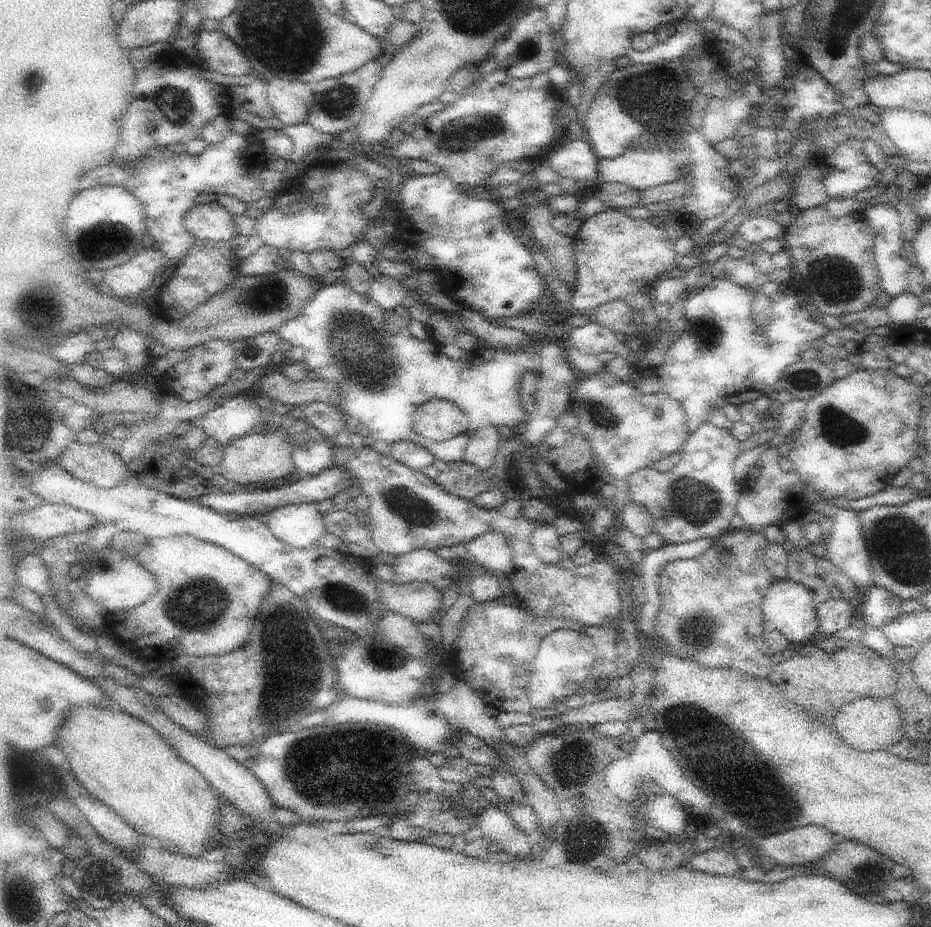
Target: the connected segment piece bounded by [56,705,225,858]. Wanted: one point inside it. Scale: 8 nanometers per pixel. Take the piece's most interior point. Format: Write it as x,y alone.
122,761

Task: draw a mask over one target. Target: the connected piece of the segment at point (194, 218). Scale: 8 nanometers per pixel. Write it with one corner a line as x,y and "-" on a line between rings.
216,201
196,203
184,218
186,230
196,241
231,241
236,236
233,214

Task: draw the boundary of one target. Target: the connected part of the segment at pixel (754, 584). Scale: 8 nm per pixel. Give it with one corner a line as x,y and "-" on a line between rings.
728,528
721,539
700,558
678,559
660,571
661,605
655,633
668,652
681,659
696,660
708,668
735,668
760,680
768,679
775,659
766,644
763,631
767,627
763,615
763,600
775,581
764,564
767,538
749,529

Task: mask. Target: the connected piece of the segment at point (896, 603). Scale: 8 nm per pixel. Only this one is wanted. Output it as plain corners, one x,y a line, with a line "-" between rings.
874,584
866,592
863,602
858,603
857,615
861,616
864,626
883,628
903,613
901,603
900,597

